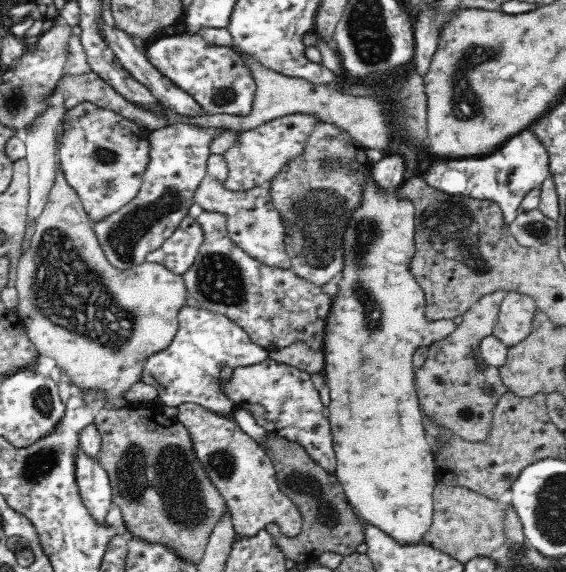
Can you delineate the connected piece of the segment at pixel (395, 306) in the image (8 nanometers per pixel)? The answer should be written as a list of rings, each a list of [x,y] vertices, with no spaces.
[[[368,174],[368,182],[364,186],[364,200],[362,206],[358,206],[358,210],[353,214],[350,224],[346,226],[344,232],[344,267],[343,278],[338,283],[338,292],[333,297],[333,306],[326,321],[325,337],[323,340],[322,349],[314,349],[302,339],[295,339],[288,346],[281,349],[269,351],[269,357],[272,360],[283,362],[284,364],[298,367],[300,370],[305,370],[309,374],[321,372],[326,378],[326,383],[330,387],[331,403],[328,410],[328,422],[332,439],[333,451],[335,452],[335,474],[343,486],[347,499],[354,507],[357,516],[360,517],[366,524],[376,526],[378,529],[386,533],[396,544],[400,546],[416,546],[425,544],[425,536],[427,530],[432,526],[434,521],[434,497],[433,492],[438,479],[437,470],[435,467],[436,453],[431,449],[431,445],[425,437],[425,430],[422,426],[423,412],[420,408],[419,398],[416,390],[416,368],[413,365],[413,356],[421,349],[426,349],[434,342],[446,338],[451,332],[454,332],[455,324],[453,320],[428,321],[426,317],[426,302],[425,292],[423,288],[417,284],[414,276],[408,269],[408,261],[414,254],[414,221],[415,208],[410,201],[398,200],[397,193],[381,194],[370,180]]]

